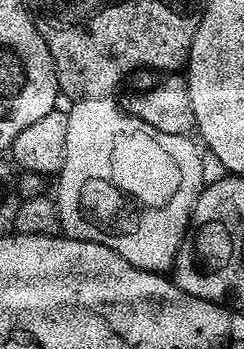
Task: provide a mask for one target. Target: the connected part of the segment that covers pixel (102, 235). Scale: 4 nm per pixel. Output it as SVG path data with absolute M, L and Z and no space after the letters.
M81 99L67 112L66 161L58 172L60 188L54 192L60 204L61 224L67 236L106 245L138 269L168 273L181 258L180 246L188 235L188 226L193 226L196 203L206 186L201 148L195 138L162 133L162 129L146 125L127 110L120 111L114 100Z

